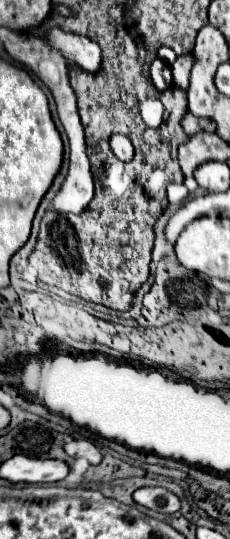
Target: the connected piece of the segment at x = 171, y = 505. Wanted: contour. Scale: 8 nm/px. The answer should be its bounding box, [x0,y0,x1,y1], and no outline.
[134,488,180,514]

